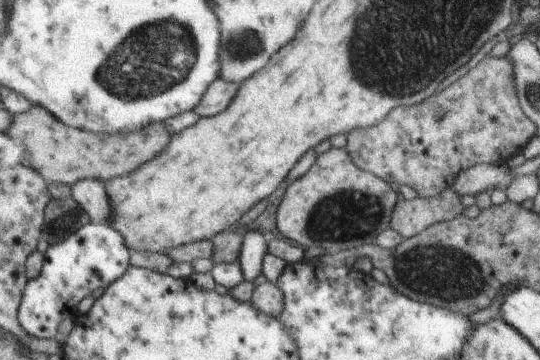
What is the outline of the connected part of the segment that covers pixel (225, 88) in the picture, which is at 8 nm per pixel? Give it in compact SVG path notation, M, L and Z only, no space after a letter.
M217 79L212 86L209 86L207 94L203 96L203 100L193 108L193 112L198 116L215 116L219 112L225 112L225 108L229 108L233 96L237 96L239 92L239 84L233 82L225 82L225 80Z

